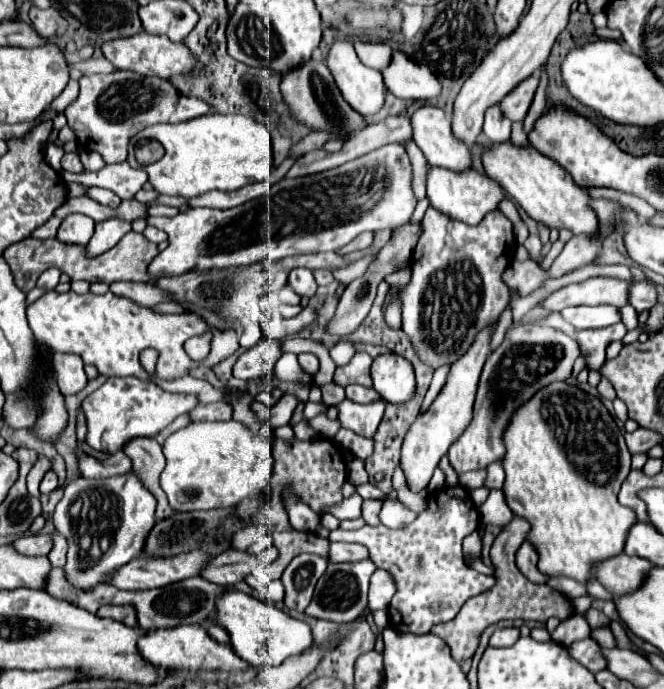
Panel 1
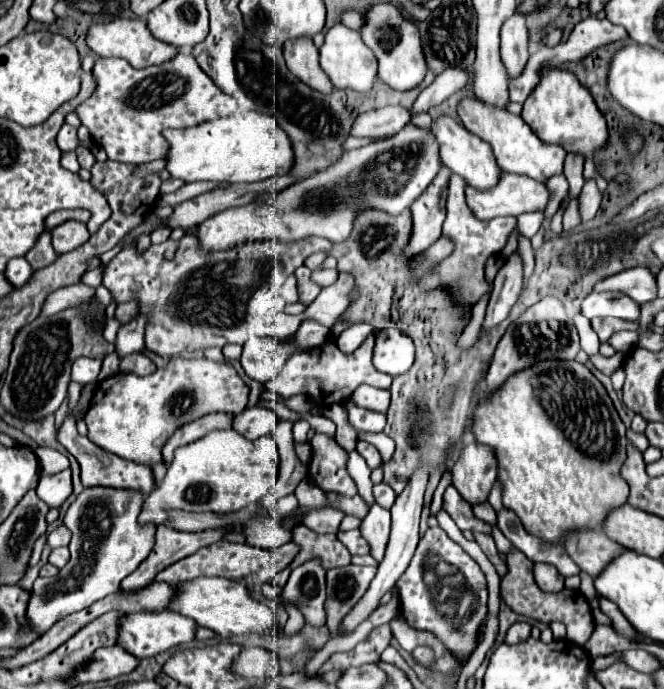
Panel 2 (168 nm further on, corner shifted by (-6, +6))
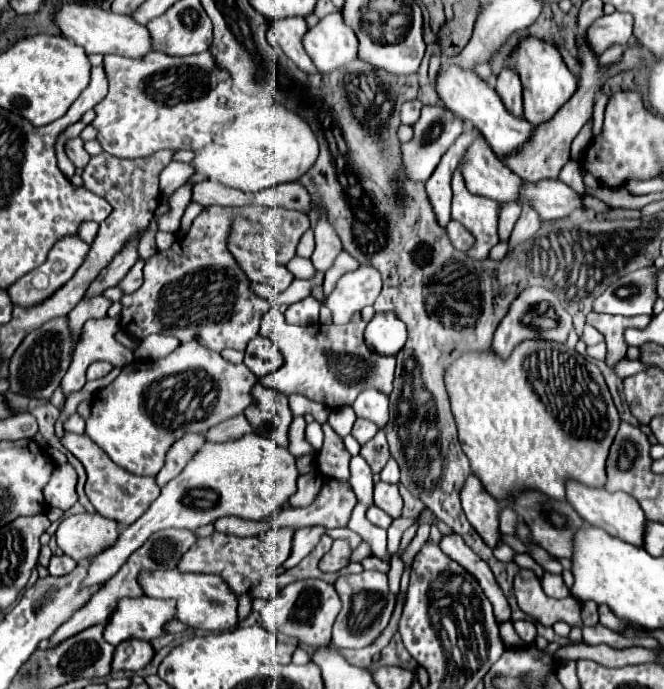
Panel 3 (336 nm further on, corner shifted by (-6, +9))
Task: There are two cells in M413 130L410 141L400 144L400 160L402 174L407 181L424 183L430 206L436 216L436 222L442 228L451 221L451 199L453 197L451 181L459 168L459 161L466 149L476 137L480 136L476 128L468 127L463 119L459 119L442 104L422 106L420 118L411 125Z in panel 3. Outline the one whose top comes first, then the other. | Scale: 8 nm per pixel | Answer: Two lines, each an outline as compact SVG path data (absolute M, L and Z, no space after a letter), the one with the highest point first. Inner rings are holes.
M442 104L435 106L422 106L420 118L411 125L413 130L410 141L400 144L400 160L402 164L402 174L407 181L414 183L425 183L429 181L434 173L442 156L456 139L467 129L467 123L459 119L445 108Z
M468 127L465 132L462 132L462 135L444 153L430 180L424 183L436 222L442 228L446 228L451 221L451 199L453 197L451 181L454 171L459 168L459 161L466 149L478 136L480 136L479 131L473 127Z

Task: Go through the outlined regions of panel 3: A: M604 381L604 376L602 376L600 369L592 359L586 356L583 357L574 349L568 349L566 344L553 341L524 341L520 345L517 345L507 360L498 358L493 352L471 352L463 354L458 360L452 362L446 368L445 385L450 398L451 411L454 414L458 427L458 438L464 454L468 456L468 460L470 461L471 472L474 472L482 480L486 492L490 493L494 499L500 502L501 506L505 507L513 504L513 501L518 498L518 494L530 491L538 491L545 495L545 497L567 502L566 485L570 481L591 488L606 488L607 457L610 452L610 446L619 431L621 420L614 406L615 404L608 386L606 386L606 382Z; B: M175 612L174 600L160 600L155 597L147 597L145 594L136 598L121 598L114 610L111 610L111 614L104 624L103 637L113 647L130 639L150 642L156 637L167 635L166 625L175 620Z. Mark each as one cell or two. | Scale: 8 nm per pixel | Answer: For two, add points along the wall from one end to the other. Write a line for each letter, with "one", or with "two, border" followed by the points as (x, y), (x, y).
A: one
B: one

